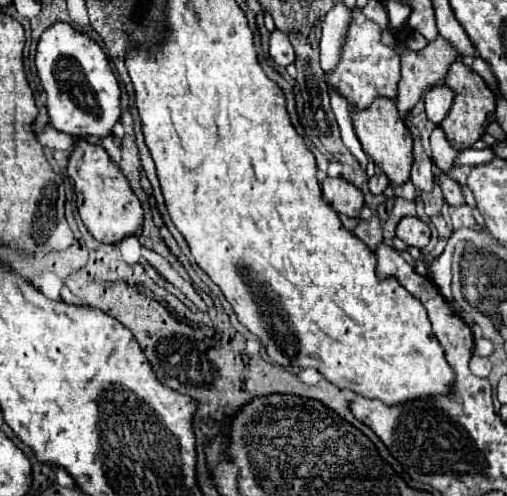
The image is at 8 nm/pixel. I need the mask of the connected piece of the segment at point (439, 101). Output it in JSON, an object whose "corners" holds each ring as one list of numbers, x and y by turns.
{"corners":[[435,85,431,91,427,91,427,95,425,95,425,115,427,115,427,119,431,123,439,125,445,119,445,115,449,113,453,97,455,95,447,85]]}

